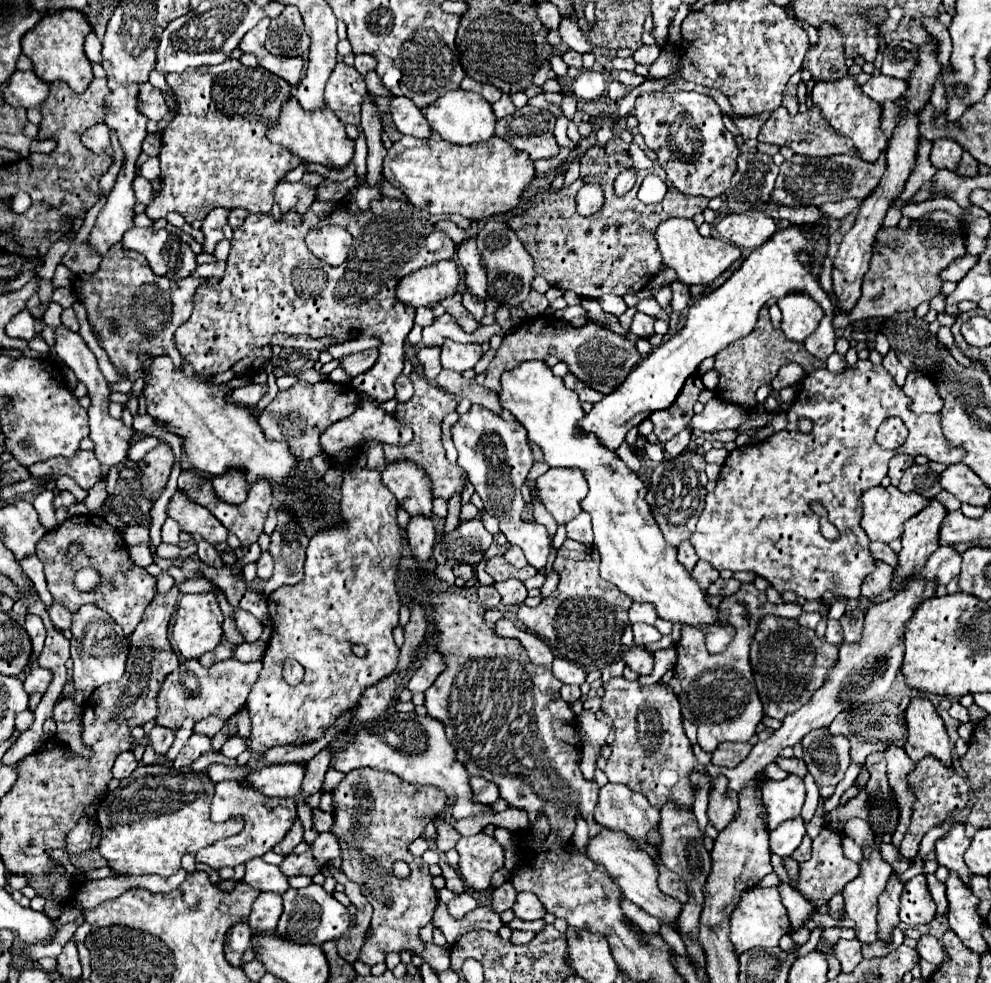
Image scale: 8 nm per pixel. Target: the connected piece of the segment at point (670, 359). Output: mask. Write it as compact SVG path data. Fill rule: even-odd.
M822 218L814 228L808 228L808 230L788 226L786 230L778 230L758 250L752 250L752 254L742 262L742 266L718 290L694 300L694 304L688 308L684 328L678 330L672 338L668 338L662 346L654 348L646 358L642 358L642 362L628 374L628 378L620 384L620 388L616 388L616 392L596 402L594 408L582 420L578 420L578 430L584 434L596 434L600 444L604 444L604 448L614 452L624 442L630 428L638 426L652 412L666 410L672 406L686 378L690 378L696 372L696 368L700 366L704 358L716 356L734 340L750 334L756 326L758 310L770 298L782 298L790 292L806 292L822 306L824 320L820 320L816 332L808 336L804 346L816 358L826 362L826 358L834 352L834 344L836 344L836 334L832 328L834 304L830 302L828 294L822 290L818 282L820 266L814 262L812 272L808 272L798 262L798 252L800 250L810 252L812 260L822 258L828 250L828 236L838 226L840 226L840 220L826 220L826 218Z

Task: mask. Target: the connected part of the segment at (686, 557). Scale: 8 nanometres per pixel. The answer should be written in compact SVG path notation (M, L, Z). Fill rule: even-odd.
M688 540L678 546L678 562L686 570L692 570L696 566L696 562L698 562L698 556L696 556L696 552L694 552L694 548L692 548L692 544Z

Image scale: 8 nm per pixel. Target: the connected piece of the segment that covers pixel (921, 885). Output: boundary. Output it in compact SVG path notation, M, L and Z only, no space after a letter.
M924 874L906 882L900 904L900 920L910 928L918 924L930 924L936 916L936 904L928 892L928 884Z

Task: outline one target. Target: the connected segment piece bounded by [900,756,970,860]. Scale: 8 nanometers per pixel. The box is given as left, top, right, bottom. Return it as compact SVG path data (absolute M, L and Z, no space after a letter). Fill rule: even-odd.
M926 756L922 762L918 762L914 766L914 770L910 772L908 776L908 784L912 786L914 794L916 794L916 806L914 806L914 814L912 814L912 824L908 828L908 834L904 836L904 842L902 842L902 856L908 858L908 860L914 860L914 856L918 854L918 848L920 848L920 842L924 838L924 834L934 828L934 826L940 826L946 818L950 818L954 812L960 812L968 806L968 782L964 778L960 778L952 768L946 768L942 766L936 758L932 756Z

